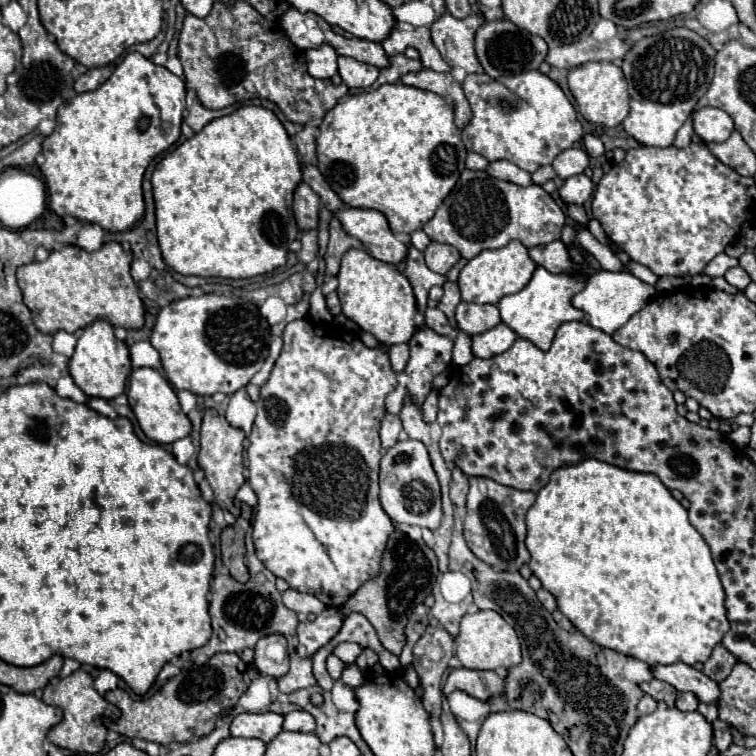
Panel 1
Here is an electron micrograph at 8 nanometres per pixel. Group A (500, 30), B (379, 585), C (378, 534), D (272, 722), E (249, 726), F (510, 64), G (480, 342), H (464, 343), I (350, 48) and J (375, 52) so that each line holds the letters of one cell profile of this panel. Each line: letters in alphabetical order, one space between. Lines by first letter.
A F
B
C
D E
G
H
I J

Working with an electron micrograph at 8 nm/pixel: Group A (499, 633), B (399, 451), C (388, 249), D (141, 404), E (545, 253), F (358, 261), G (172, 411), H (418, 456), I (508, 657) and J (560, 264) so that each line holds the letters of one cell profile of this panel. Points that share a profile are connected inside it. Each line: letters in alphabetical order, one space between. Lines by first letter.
A I
B H
C
D G
E J
F

